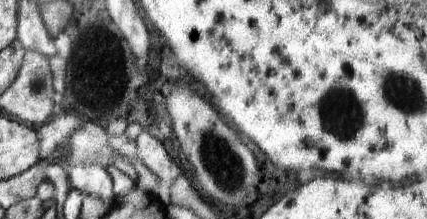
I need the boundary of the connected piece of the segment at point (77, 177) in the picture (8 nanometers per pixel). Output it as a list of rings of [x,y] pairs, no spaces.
[[[73,166],[66,172],[72,187],[80,190],[83,195],[89,194],[107,203],[115,202],[112,177],[107,169],[101,166]]]

